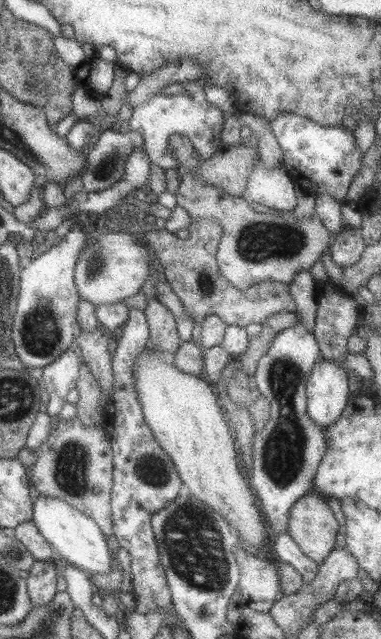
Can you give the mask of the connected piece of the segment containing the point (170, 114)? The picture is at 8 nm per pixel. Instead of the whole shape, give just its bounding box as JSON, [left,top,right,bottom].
[127,80,225,170]

